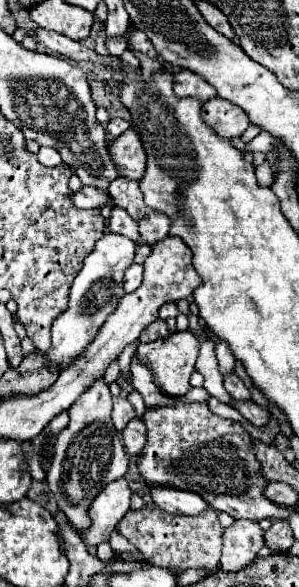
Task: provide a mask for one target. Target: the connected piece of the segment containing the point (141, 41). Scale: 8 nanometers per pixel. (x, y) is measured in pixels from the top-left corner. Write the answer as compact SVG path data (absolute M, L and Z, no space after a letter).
M127 28L125 36L127 36L127 42L129 42L129 46L131 46L133 50L143 52L143 54L147 54L149 58L157 58L155 48L151 46L149 38L147 38L143 32L139 32L139 30L135 30L135 28Z

